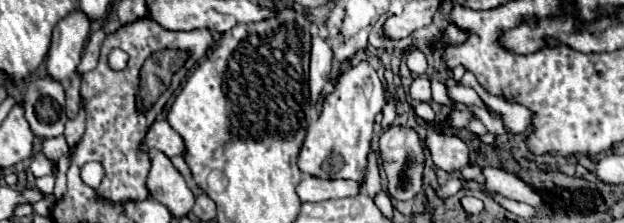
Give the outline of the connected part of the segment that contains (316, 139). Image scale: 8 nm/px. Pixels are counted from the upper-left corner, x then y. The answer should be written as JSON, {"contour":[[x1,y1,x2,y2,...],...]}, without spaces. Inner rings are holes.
{"contour":[[360,61,358,65,342,71,336,81,336,89,326,95,320,117,308,127,298,165,304,173,332,179,348,177,362,181,366,173,366,155,370,151,374,117,386,105,384,87,370,63]]}

